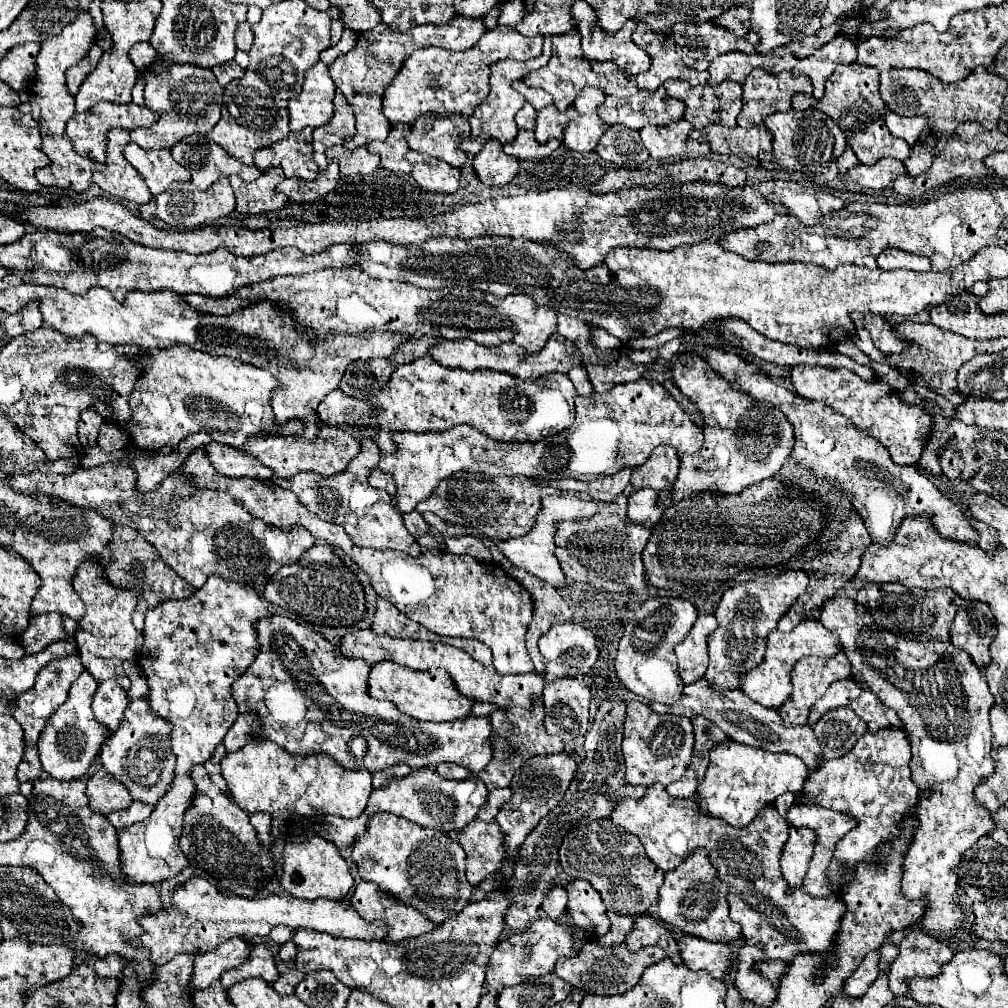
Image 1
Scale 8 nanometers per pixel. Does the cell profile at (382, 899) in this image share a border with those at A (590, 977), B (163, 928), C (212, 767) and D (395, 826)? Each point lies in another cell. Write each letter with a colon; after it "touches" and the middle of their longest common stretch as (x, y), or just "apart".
A: apart
B: touches (365, 919)
C: apart
D: touches (400, 901)

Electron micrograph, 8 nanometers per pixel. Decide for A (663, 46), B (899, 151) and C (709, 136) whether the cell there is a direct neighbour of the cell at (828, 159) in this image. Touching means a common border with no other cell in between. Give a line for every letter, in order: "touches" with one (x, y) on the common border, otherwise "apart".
A: apart
B: touches (846, 139)
C: touches (771, 134)

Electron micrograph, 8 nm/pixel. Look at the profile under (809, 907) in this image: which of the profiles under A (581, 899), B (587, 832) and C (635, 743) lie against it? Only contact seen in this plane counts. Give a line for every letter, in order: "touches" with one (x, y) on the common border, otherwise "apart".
A: apart
B: touches (640, 843)
C: touches (658, 783)

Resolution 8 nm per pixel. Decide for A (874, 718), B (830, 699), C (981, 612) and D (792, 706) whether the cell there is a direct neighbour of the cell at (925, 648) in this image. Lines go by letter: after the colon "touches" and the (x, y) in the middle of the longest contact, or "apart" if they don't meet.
A: touches (888, 707)
B: touches (856, 684)
C: touches (966, 653)
D: touches (847, 662)

